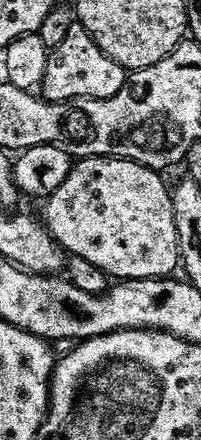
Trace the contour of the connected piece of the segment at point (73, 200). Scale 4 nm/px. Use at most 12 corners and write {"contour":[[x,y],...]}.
{"contour":[[78,158],[44,199],[61,250],[117,280],[179,266],[173,195]]}

